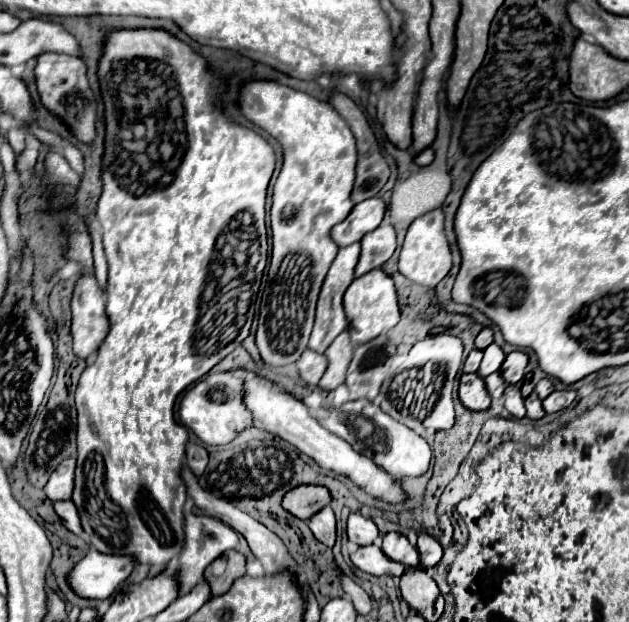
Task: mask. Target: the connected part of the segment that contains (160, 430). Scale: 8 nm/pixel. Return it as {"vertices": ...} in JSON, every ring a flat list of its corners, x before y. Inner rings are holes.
{"vertices":[[165,30,111,32,105,42,97,76,105,112,117,112,115,118,121,124,121,138,117,130,111,134,117,136,115,140,107,136,103,194,97,206,97,220,101,224,103,246,109,262,107,318,111,330,101,344,95,362,81,374,75,392,79,456,71,500,79,510,81,526,95,550,103,554,131,556,135,564,151,564,153,570,161,570,171,558,181,554,185,544,183,506,187,500,187,486,181,478,181,470,185,466,189,434,187,428,181,428,175,422,173,406,177,396,189,384,205,376,211,366,225,358,225,354,229,354,250,333,256,312,255,294,260,290,268,263,265,196,275,168,275,152,261,134,233,124,215,110,213,96,217,94,219,82,209,74,207,62,193,48],[177,92,181,92,181,100,185,100,185,112,181,112],[157,156,175,156,175,166,165,168,165,164,153,164],[237,212,253,215,260,260,253,282,245,282,245,276,233,278,233,292,221,292,221,274,213,278,210,264,219,234],[117,508,121,508,127,520,129,534,123,534,123,518,117,518]]}

